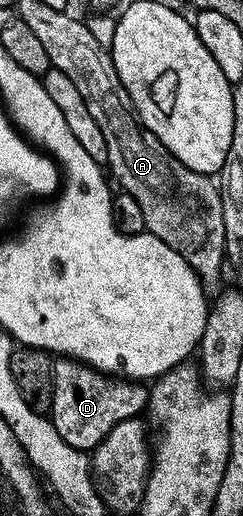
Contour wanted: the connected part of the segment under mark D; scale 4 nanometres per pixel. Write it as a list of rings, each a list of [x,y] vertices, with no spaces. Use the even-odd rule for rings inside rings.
[[[57,359],[53,363],[53,408],[51,420],[55,431],[71,443],[71,447],[92,451],[115,427],[115,423],[123,423],[123,419],[144,414],[149,404],[149,389],[142,382],[135,380],[118,379],[108,373],[100,373],[99,370],[84,365],[81,361],[72,359]]]

